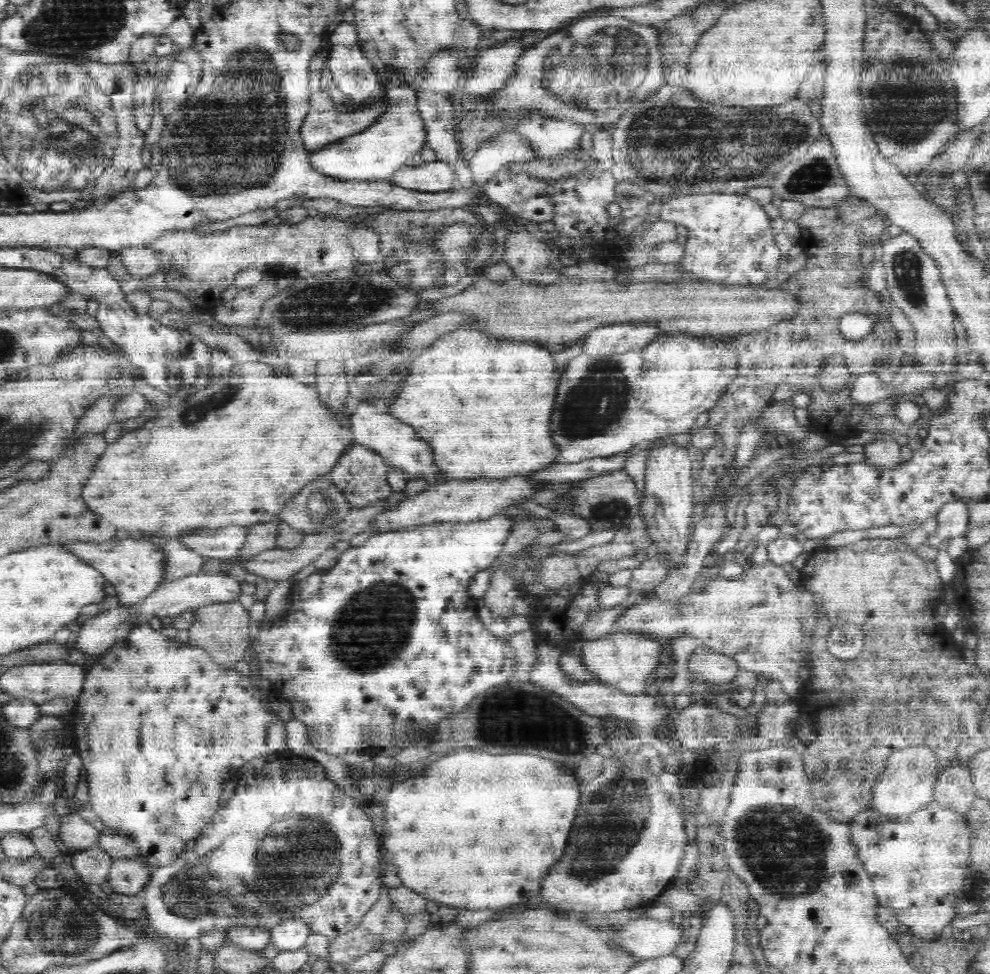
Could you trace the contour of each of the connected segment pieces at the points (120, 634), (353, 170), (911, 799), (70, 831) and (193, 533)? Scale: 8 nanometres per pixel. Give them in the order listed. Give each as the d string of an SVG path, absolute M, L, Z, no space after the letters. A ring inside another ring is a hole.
M204 571L182 576L174 580L162 582L156 590L152 590L144 600L132 604L132 606L120 606L98 613L86 620L81 626L77 635L73 638L77 641L77 648L86 655L101 655L117 642L124 641L125 638L139 626L153 624L158 626L161 618L175 619L180 614L194 611L202 605L212 604L212 602L224 602L238 600L242 596L242 580L236 580L226 572L205 573Z
M390 88L385 91L383 102L384 108L366 128L312 150L312 164L336 178L391 181L396 172L407 166L406 162L415 161L427 144L427 128L417 107L417 91Z
M915 743L898 749L887 758L886 768L878 778L878 786L874 788L874 802L881 812L890 812L896 816L910 814L923 805L934 801L936 782L940 778L942 757L930 743Z
M70 815L61 820L59 840L61 845L72 854L98 844L98 832L90 815Z
M236 524L222 528L188 528L178 536L178 542L204 557L227 560L238 556L248 529Z

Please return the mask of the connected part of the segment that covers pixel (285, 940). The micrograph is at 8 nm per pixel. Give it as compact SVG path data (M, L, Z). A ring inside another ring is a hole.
M286 917L272 928L272 943L276 944L281 951L304 947L312 933L312 928L304 918L298 917Z

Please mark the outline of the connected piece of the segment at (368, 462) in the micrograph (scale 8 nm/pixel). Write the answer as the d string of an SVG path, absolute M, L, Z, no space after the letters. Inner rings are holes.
M356 443L345 452L338 464L329 472L327 479L339 491L349 508L361 509L385 502L386 499L397 495L388 481L390 471L390 466L378 454Z

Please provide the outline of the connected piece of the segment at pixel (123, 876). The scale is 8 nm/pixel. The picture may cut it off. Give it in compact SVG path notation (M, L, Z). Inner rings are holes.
M140 856L119 858L112 863L107 880L114 893L142 894L156 868L146 863Z

